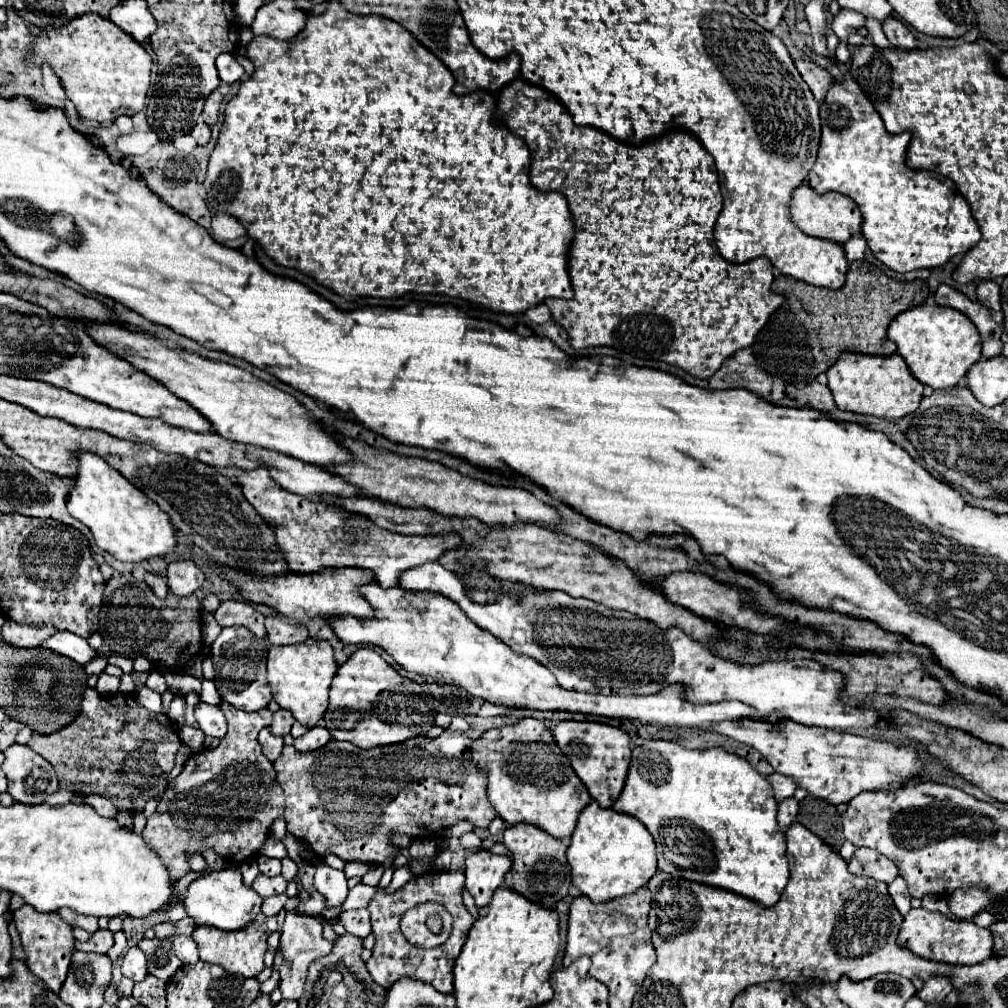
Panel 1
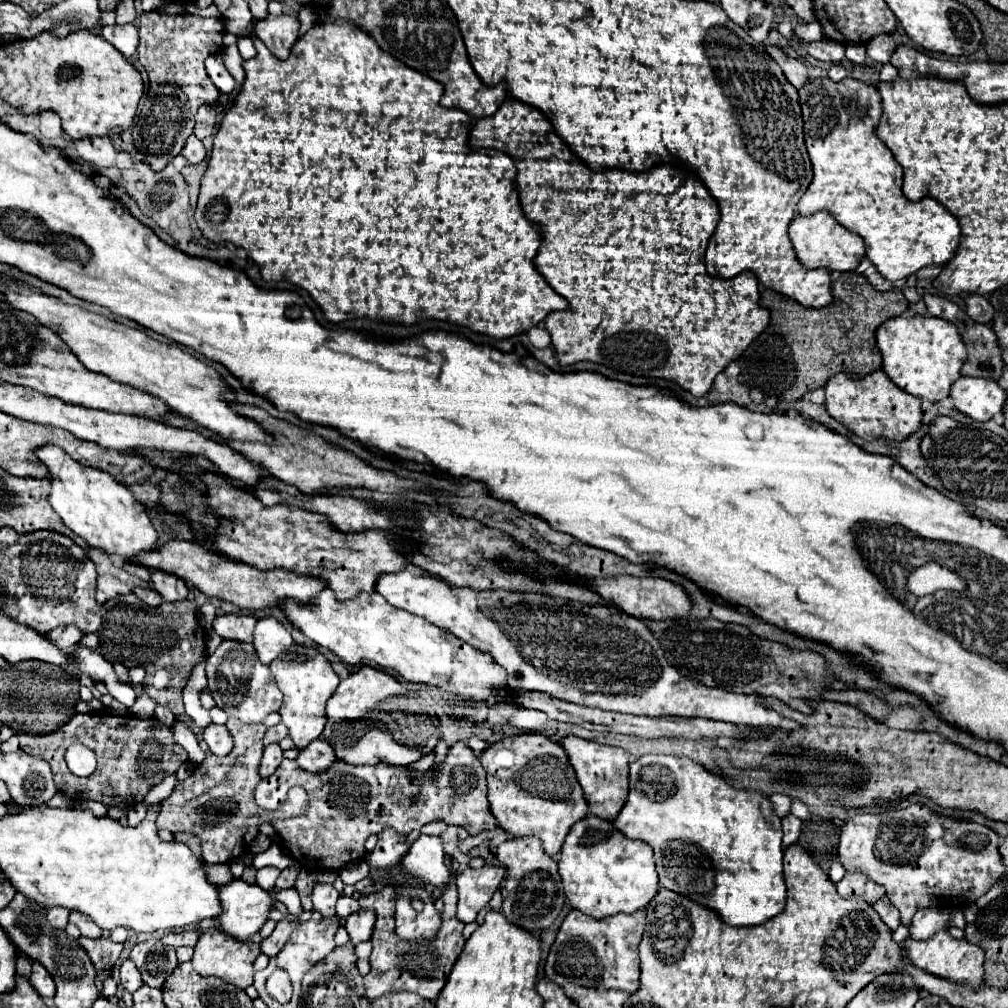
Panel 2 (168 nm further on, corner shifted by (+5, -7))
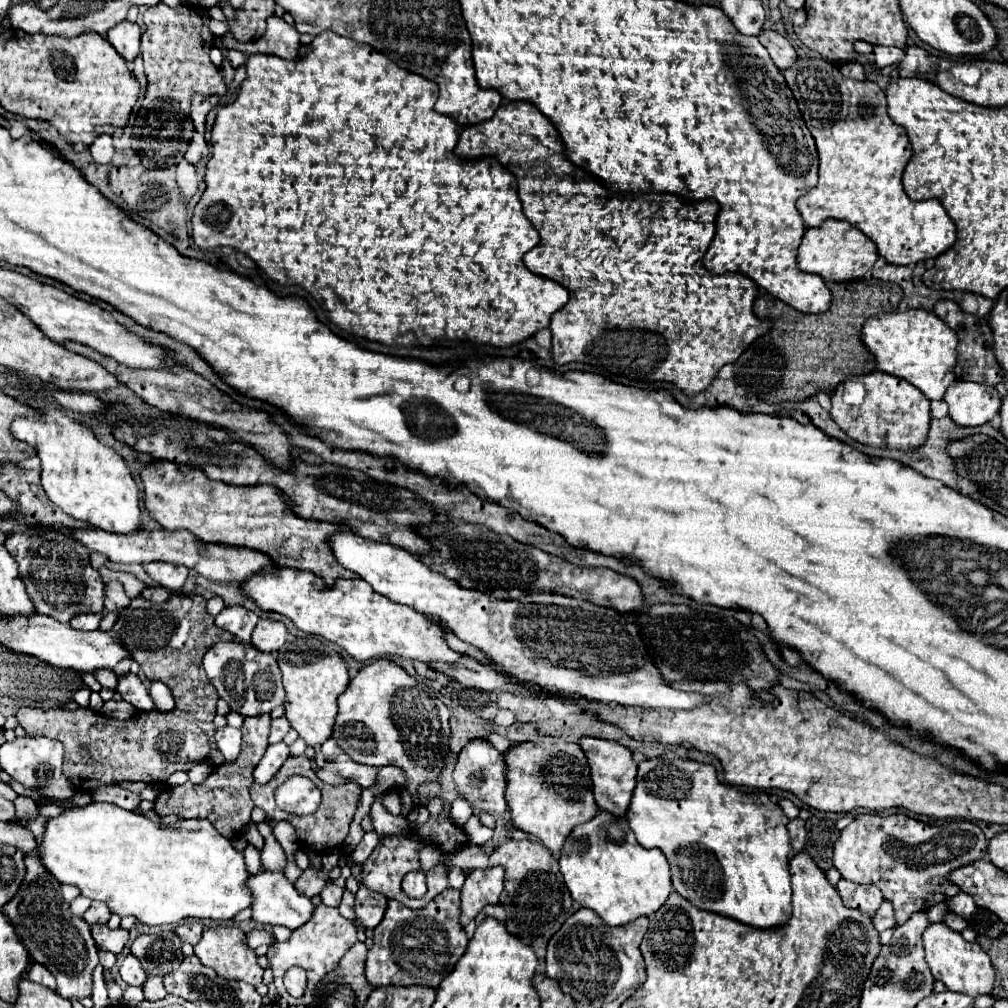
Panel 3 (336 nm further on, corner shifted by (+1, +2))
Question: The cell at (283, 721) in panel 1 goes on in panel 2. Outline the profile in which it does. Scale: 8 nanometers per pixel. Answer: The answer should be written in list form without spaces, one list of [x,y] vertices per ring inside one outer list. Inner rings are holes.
[[[278,723],[274,727],[270,727],[264,735],[264,745],[270,745],[270,743],[280,743],[284,737],[288,735],[288,729],[284,723]]]

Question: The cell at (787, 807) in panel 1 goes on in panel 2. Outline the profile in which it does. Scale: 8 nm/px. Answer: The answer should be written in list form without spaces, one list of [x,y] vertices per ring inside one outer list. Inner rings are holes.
[[[788,813],[788,815],[782,819],[782,831],[784,831],[782,845],[784,845],[784,847],[788,847],[788,845],[792,845],[794,841],[798,841],[800,827],[802,827],[802,821],[800,821],[796,815],[792,815],[792,813]]]

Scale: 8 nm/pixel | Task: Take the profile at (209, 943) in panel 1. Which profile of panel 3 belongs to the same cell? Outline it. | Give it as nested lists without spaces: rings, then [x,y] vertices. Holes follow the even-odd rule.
[[[214,926],[214,928],[206,928],[202,934],[202,940],[194,946],[194,954],[198,956],[198,960],[212,968],[218,976],[226,978],[226,980],[244,980],[252,986],[262,984],[262,968],[256,962],[256,952],[246,944],[246,934],[236,928],[236,926]]]

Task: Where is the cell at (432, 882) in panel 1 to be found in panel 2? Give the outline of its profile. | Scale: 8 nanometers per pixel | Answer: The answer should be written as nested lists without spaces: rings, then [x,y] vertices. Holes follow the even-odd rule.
[[[454,877],[446,883],[442,889],[442,901],[444,901],[444,911],[442,911],[442,927],[432,941],[418,941],[418,943],[408,943],[402,941],[394,933],[394,907],[396,907],[396,897],[398,897],[398,887],[386,885],[376,893],[362,895],[360,897],[360,907],[362,909],[374,909],[376,913],[376,925],[374,925],[374,935],[372,935],[372,955],[370,955],[370,973],[364,977],[364,987],[366,987],[366,997],[370,1001],[386,995],[386,993],[400,993],[400,991],[410,991],[416,993],[424,999],[434,1001],[440,991],[446,985],[446,979],[450,975],[450,969],[458,955],[464,949],[466,939],[462,937],[464,923],[458,921],[454,909],[456,909],[456,885]]]

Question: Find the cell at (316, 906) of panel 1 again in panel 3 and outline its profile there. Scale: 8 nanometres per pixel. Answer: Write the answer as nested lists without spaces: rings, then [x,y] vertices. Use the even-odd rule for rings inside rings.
[[[252,930],[246,934],[246,944],[250,948],[258,948],[262,944],[270,944],[270,934],[266,930]]]

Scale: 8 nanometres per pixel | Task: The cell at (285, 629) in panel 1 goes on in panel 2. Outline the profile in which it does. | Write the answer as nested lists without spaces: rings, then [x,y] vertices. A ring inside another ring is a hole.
[[[276,617],[258,619],[256,631],[254,631],[254,647],[256,647],[258,659],[264,665],[272,663],[292,645],[294,645],[294,639],[290,631],[284,627],[284,623],[280,623]]]

